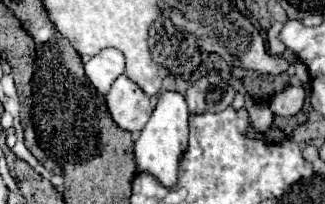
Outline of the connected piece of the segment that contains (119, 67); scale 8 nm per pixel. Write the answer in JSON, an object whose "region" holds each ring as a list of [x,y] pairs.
{"region":[[[106,48],[84,64],[86,76],[100,94],[108,94],[112,82],[124,74],[124,56],[120,50]]]}

